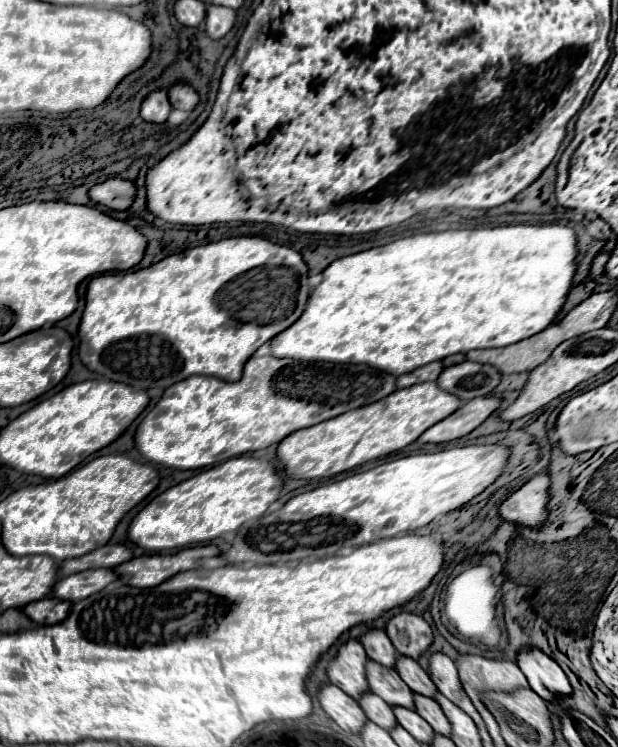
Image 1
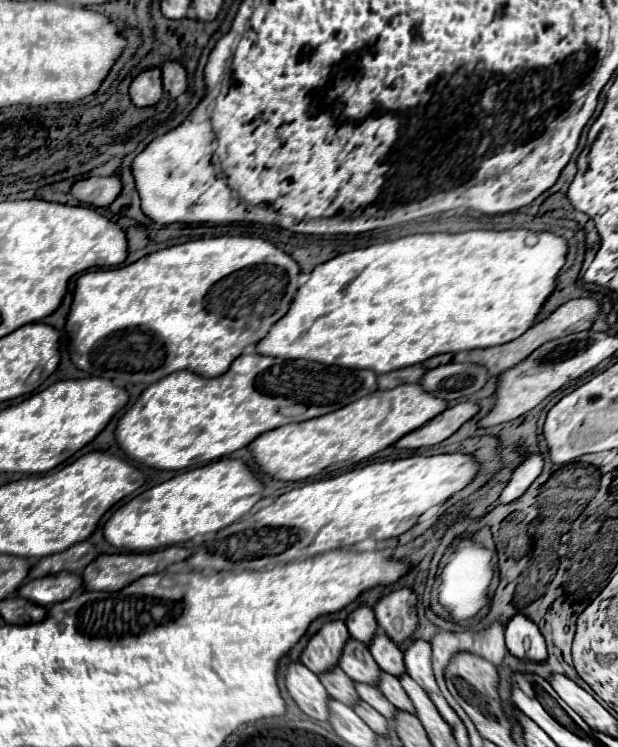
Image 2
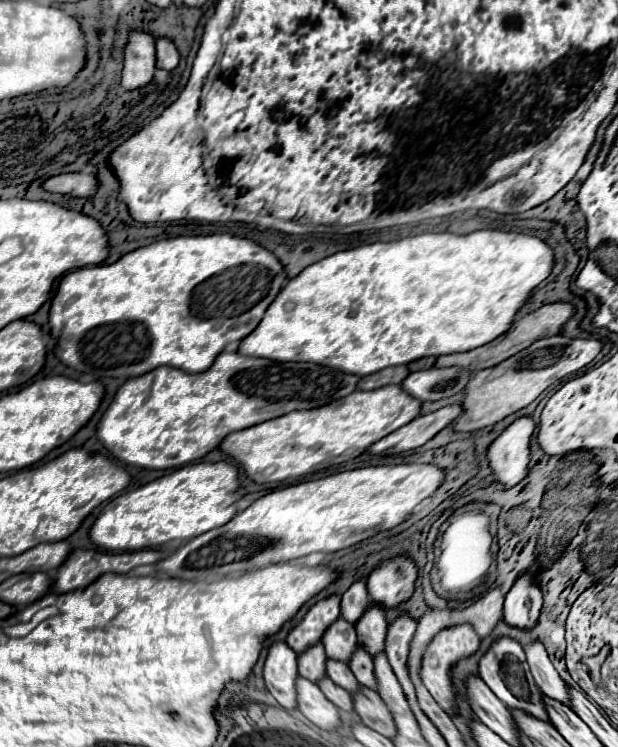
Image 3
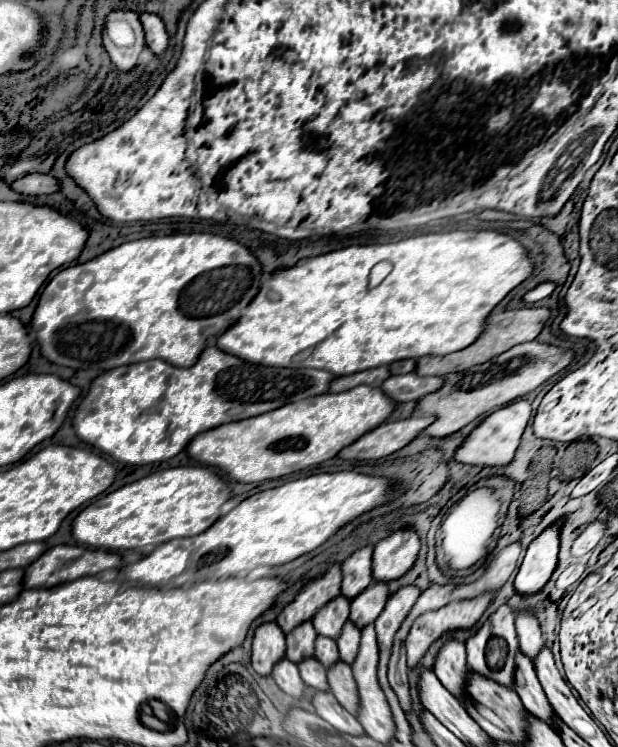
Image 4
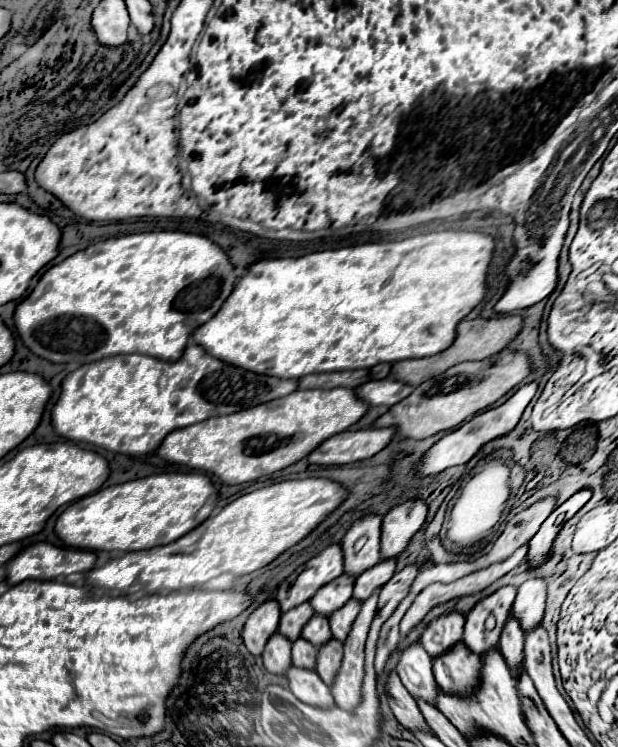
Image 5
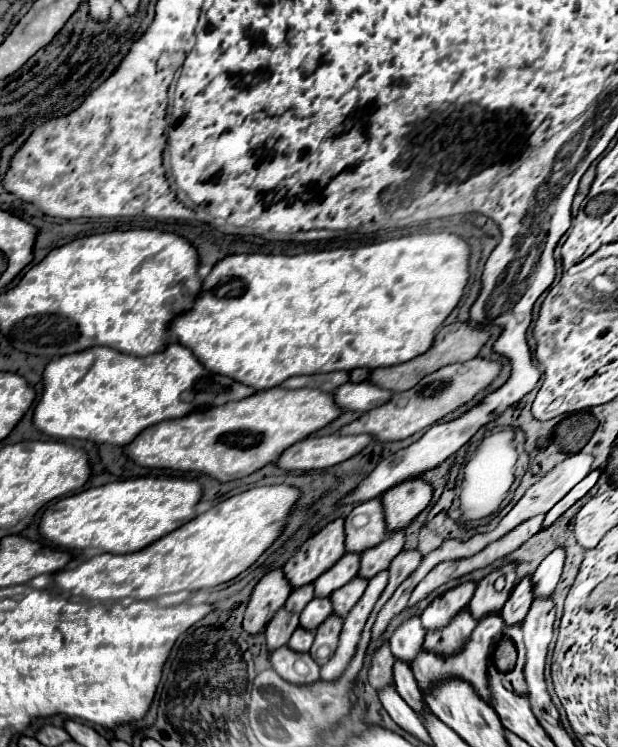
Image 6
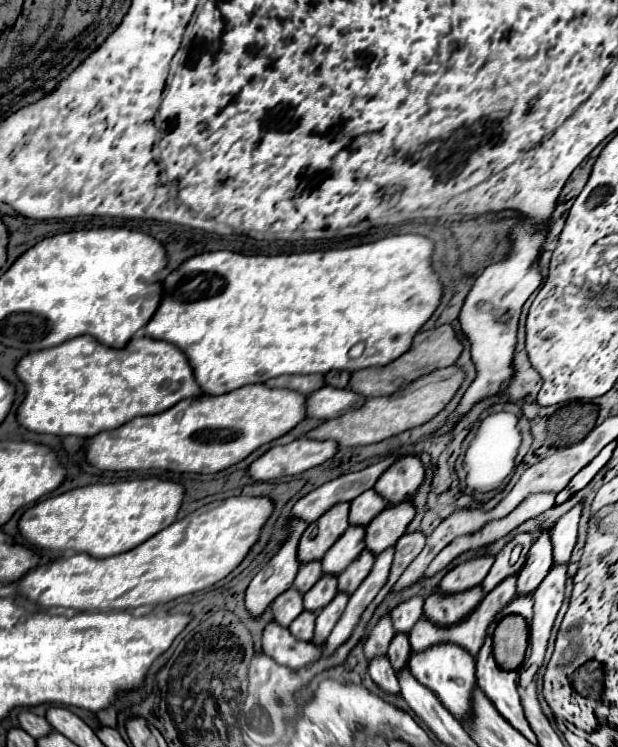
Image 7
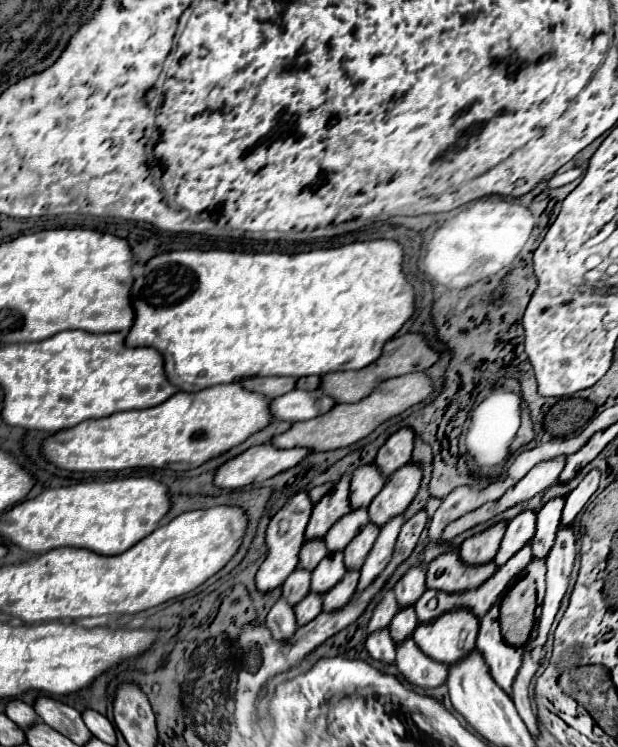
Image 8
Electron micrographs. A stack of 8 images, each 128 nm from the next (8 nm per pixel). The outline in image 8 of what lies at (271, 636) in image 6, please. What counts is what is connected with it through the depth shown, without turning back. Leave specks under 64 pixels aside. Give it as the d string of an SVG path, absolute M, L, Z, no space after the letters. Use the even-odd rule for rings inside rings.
M298 566L282 584L282 596L286 596L292 606L296 606L308 592L310 592L310 570Z

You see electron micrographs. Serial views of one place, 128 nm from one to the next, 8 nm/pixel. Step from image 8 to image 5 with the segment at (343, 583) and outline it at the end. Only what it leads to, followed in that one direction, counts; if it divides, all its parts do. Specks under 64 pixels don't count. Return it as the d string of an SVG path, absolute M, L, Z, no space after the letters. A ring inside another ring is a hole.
M330 638L318 648L316 672L328 686L334 680L334 670L338 670L340 662L342 662L342 642L338 638Z

